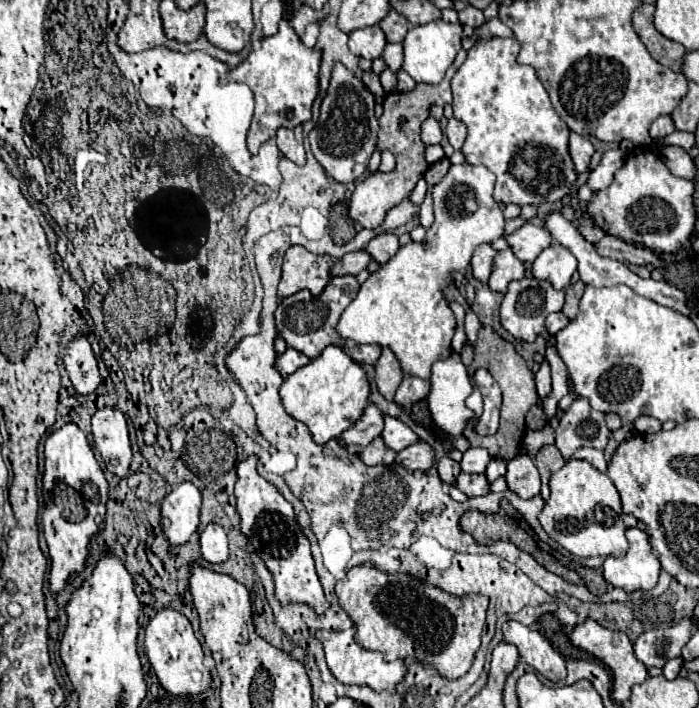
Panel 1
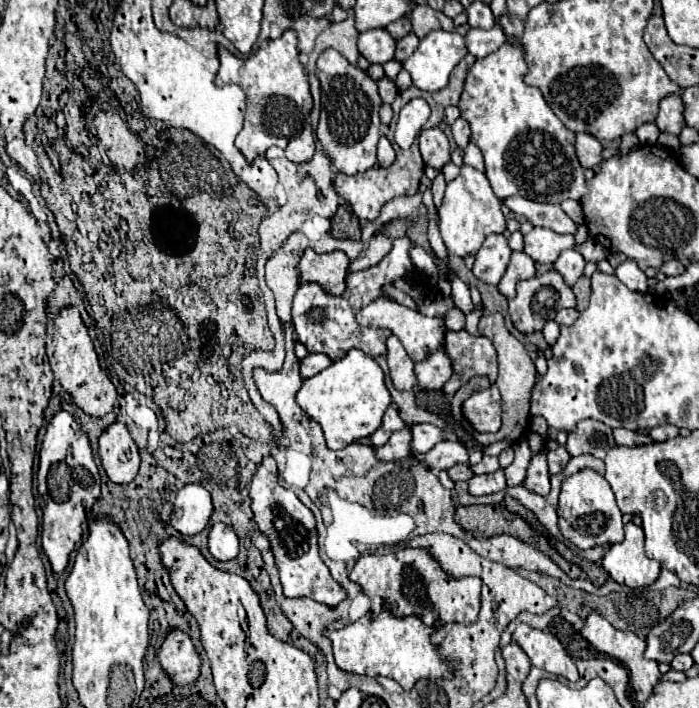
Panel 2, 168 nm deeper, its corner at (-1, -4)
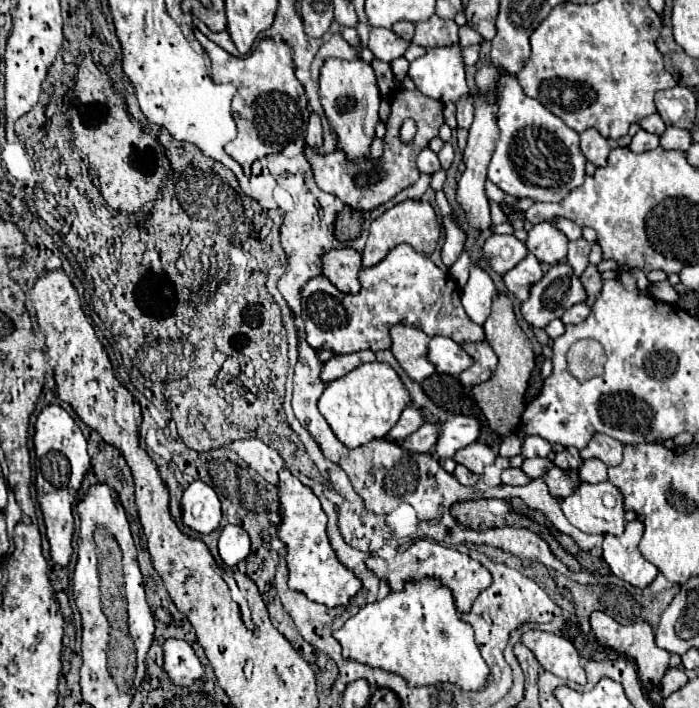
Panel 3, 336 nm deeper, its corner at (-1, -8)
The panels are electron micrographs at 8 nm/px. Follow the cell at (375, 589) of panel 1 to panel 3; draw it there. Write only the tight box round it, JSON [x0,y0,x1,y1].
[367,539,491,613]

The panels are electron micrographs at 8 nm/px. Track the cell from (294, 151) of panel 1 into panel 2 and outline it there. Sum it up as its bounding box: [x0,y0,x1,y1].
[285,127,315,163]

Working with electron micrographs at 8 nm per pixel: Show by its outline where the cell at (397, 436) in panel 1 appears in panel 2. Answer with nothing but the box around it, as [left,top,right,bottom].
[411,423,443,455]

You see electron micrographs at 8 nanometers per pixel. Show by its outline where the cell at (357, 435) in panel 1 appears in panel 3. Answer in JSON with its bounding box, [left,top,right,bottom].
[389,407,425,441]

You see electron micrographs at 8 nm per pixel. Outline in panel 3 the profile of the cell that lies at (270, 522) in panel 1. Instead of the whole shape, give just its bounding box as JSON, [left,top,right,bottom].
[279,469,361,607]

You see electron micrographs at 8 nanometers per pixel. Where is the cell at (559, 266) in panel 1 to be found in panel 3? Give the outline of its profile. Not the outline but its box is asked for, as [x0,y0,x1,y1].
[567,239,591,275]

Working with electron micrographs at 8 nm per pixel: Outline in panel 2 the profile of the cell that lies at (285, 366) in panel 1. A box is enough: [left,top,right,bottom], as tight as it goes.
[299,353,331,379]

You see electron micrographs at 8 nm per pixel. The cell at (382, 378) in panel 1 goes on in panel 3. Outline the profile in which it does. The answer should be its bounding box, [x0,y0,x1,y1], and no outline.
[391,323,435,381]

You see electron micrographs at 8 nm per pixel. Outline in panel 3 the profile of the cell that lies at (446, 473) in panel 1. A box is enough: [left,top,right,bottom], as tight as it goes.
[455,465,479,485]

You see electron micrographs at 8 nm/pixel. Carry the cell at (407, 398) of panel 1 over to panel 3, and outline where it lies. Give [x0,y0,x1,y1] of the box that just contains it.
[429,337,473,375]

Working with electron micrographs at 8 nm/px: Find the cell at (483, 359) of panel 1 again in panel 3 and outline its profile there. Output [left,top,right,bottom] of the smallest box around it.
[471,295,535,435]

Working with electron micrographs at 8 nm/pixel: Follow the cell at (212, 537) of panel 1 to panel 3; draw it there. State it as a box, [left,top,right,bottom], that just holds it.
[219,525,251,565]

